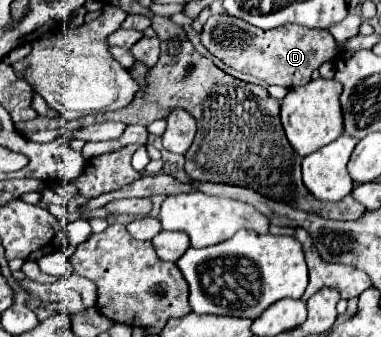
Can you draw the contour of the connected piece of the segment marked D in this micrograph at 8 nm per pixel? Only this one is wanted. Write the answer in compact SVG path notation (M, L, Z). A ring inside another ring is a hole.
M211 16L203 26L201 44L209 50L211 56L223 60L227 66L231 66L243 74L251 74L267 84L277 84L277 86L285 86L285 88L297 88L297 86L307 84L311 80L311 72L337 54L337 42L327 30L305 28L299 24L283 24L273 30L261 30L261 28L255 28L249 22L243 22L233 16Z

